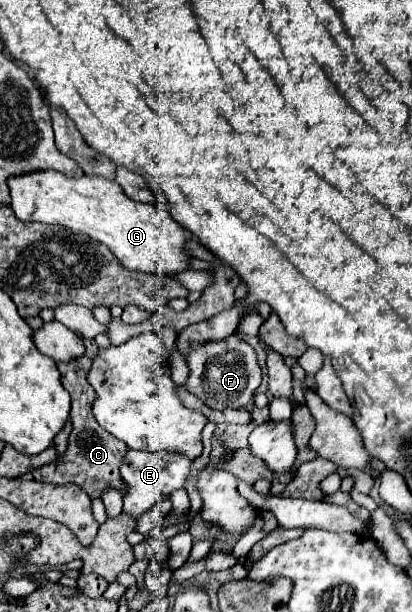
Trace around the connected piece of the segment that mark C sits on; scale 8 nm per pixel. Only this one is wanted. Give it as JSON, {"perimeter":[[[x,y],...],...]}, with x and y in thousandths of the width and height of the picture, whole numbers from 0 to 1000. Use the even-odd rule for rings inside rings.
{"perimeter":[[[211,554],[206,564],[206,577],[167,593],[138,593],[138,603],[148,609],[148,626],[153,632],[167,639],[172,645],[172,688],[177,688],[177,704],[167,711],[167,730],[158,747],[143,757],[119,757],[104,760],[85,770],[75,770],[85,786],[100,789],[129,789],[129,792],[158,792],[158,789],[182,789],[197,799],[206,799],[216,806],[216,812],[245,812],[245,802],[255,796],[284,796],[294,806],[308,802],[294,776],[289,776],[289,753],[294,743],[308,737],[303,724],[294,724],[289,717],[274,717],[274,711],[265,711],[265,704],[255,704],[221,665],[226,665],[226,636],[216,632],[216,626],[206,626],[206,606],[216,603],[216,587],[235,577],[235,560],[226,554]]]}

